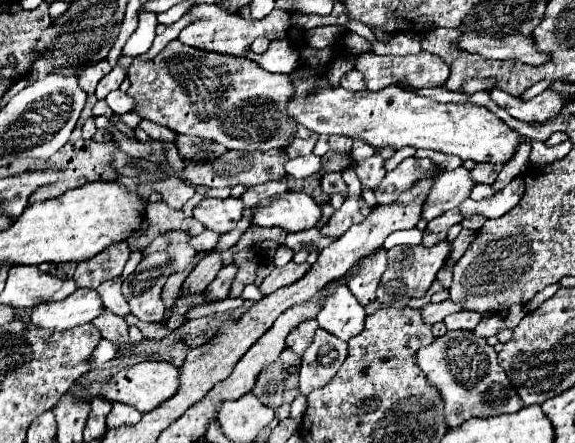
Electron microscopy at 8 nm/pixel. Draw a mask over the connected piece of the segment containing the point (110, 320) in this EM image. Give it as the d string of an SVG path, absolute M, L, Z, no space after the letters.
M102 310L102 314L98 314L92 324L100 330L100 334L104 338L108 338L110 342L118 344L118 342L126 342L128 340L128 324L124 322L122 316L116 316L110 310Z

